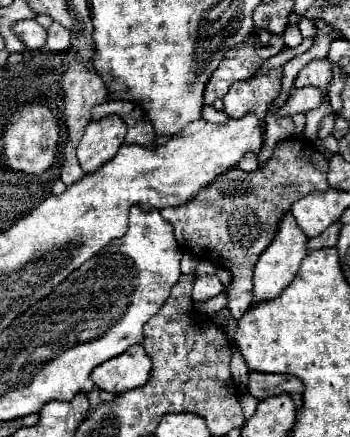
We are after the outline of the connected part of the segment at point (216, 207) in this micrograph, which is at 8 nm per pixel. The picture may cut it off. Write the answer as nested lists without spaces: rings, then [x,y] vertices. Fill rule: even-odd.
[[[304,139],[278,143],[270,161],[254,173],[244,173],[240,169],[228,171],[220,181],[214,181],[210,187],[202,189],[196,199],[188,205],[162,209],[162,217],[172,223],[176,241],[182,249],[192,251],[200,259],[214,261],[218,267],[224,267],[232,275],[232,283],[226,289],[228,309],[234,319],[240,319],[252,301],[252,273],[262,251],[272,243],[278,223],[290,211],[292,203],[300,197],[326,191],[326,171],[328,159]]]

